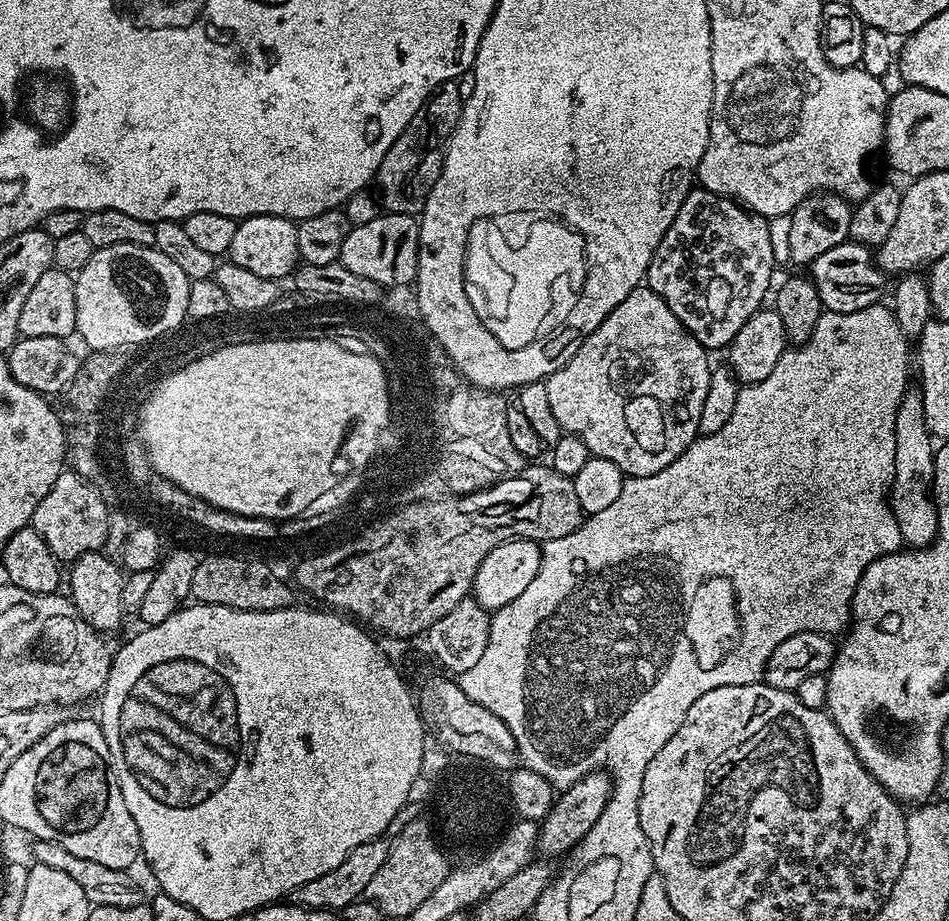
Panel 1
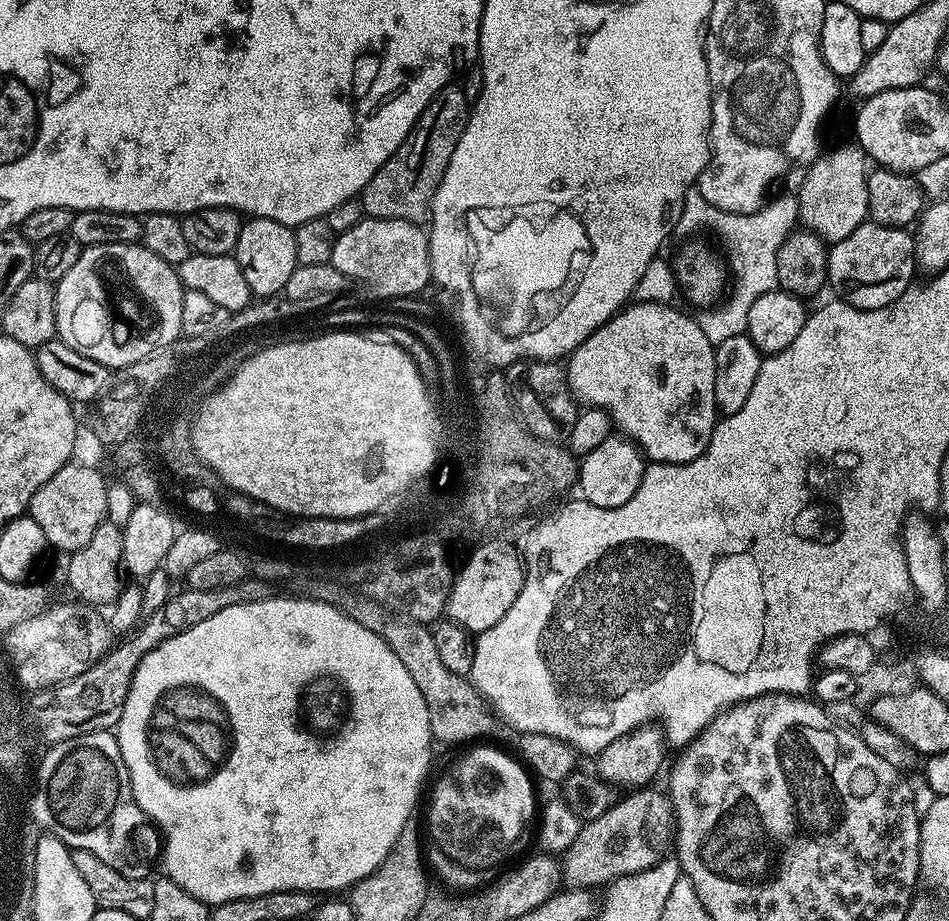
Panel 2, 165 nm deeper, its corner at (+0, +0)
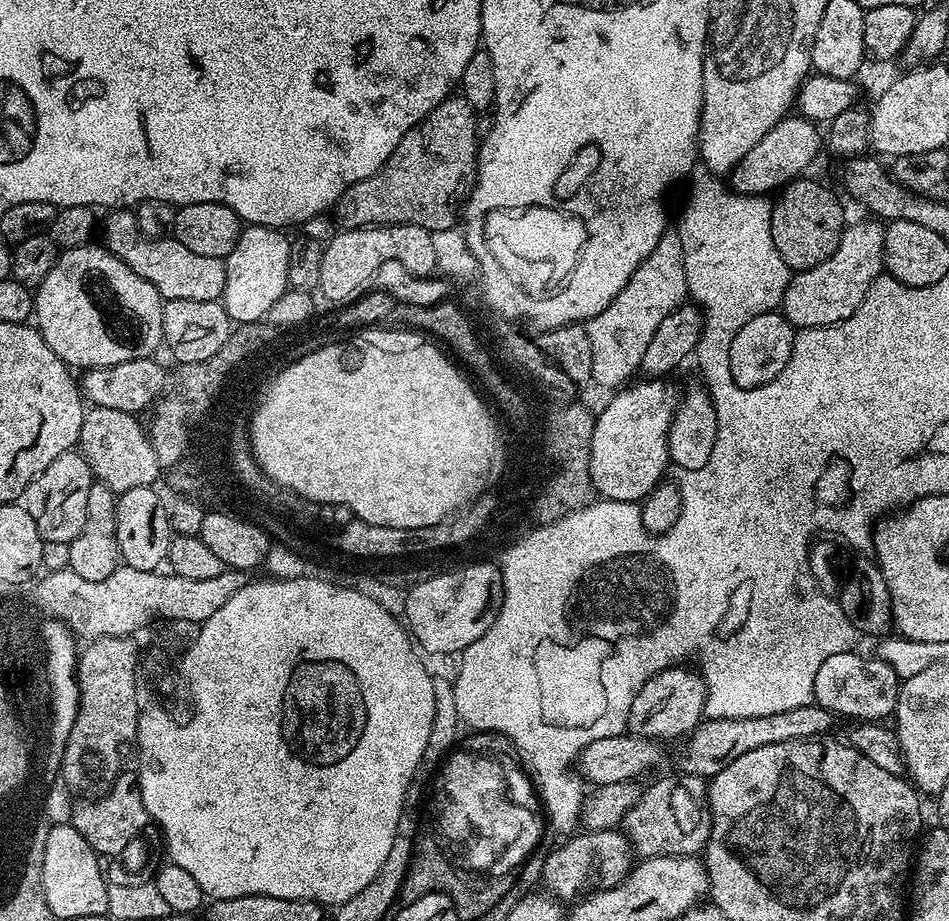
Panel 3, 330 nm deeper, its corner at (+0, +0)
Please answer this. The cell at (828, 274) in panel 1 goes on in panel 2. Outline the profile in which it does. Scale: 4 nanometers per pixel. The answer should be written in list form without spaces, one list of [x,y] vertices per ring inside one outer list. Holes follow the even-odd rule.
[[[865,222],[858,226],[858,230],[854,230],[854,234],[850,234],[850,238],[842,238],[828,250],[828,284],[836,287],[844,295],[841,297],[856,308],[885,308],[890,302],[897,300],[907,288],[913,287],[917,279],[916,272],[918,273],[916,237],[908,228]]]

